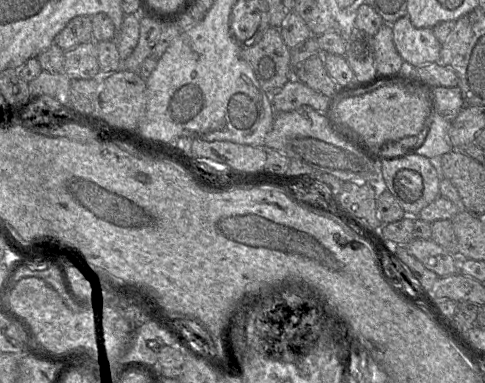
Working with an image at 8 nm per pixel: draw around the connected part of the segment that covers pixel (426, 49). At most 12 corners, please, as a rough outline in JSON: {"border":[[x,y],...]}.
{"border":[[403,16],[392,25],[405,67],[440,62],[432,28]]}

